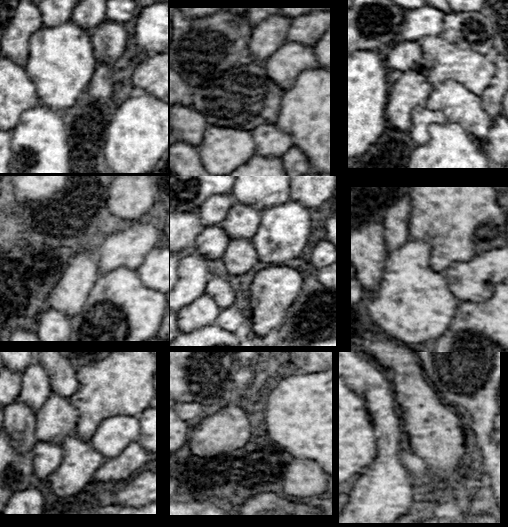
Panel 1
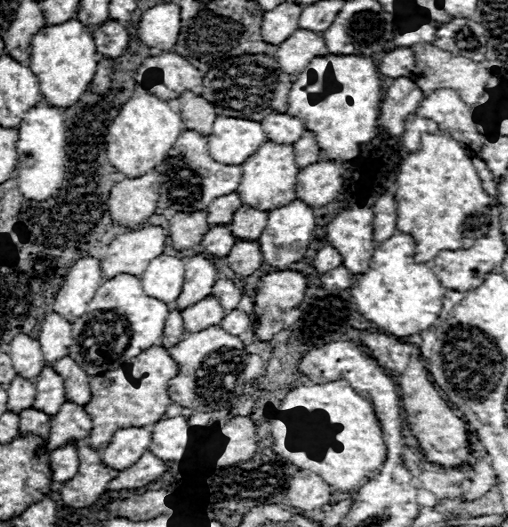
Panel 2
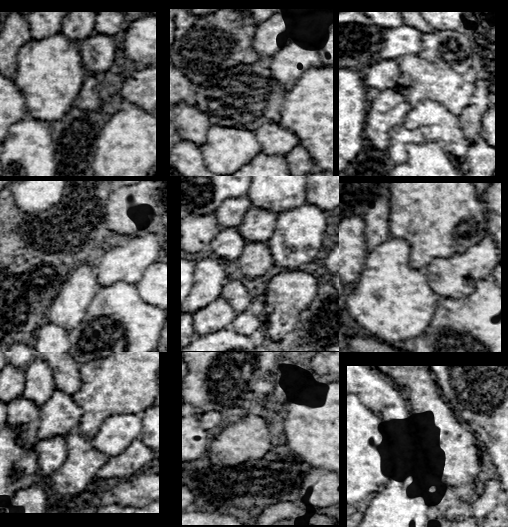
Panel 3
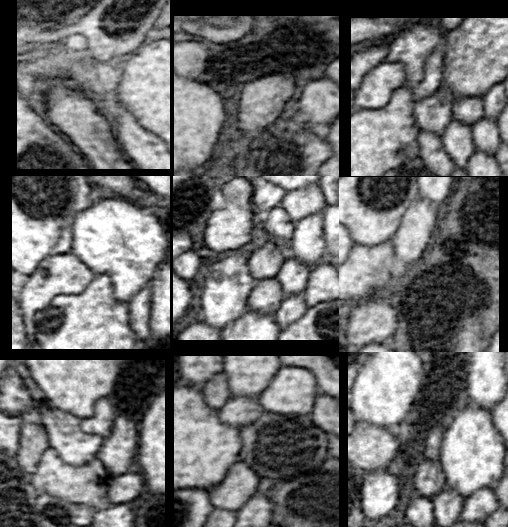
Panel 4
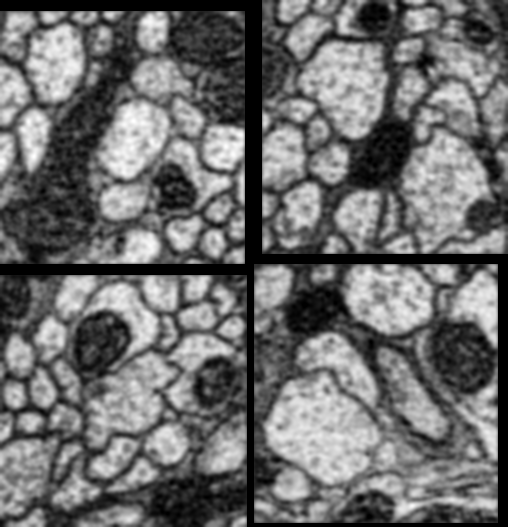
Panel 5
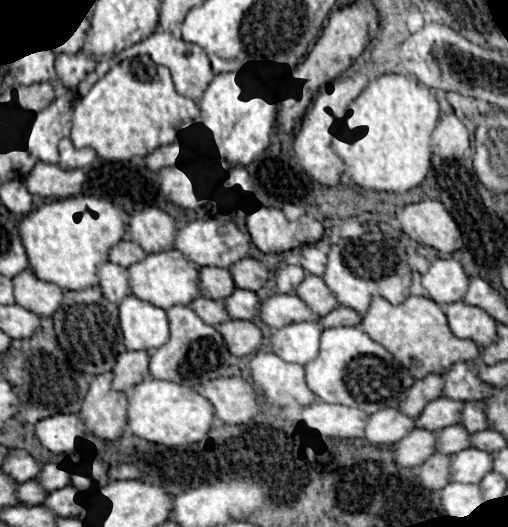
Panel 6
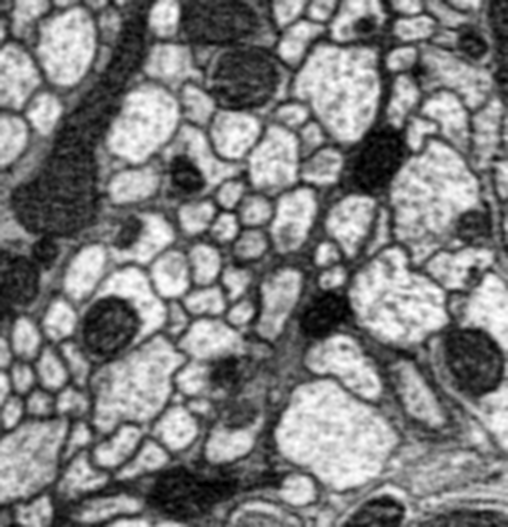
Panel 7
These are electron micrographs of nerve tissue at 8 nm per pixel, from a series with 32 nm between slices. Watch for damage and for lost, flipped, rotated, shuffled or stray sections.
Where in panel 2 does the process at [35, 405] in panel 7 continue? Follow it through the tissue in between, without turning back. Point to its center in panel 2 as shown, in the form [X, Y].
[32, 422]

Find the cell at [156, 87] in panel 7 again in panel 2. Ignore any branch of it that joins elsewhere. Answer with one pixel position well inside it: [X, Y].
[147, 128]

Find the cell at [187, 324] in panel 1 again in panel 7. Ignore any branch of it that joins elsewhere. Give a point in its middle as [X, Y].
[213, 304]

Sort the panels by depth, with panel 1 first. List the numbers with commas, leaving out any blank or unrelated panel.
1, 3, 2, 6, 4, 5, 7

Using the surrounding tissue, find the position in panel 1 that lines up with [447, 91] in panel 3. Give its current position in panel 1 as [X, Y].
[470, 72]

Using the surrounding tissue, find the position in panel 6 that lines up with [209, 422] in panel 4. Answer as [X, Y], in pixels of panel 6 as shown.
[91, 253]

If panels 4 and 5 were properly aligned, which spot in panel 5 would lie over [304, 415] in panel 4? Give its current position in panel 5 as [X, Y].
[213, 123]

